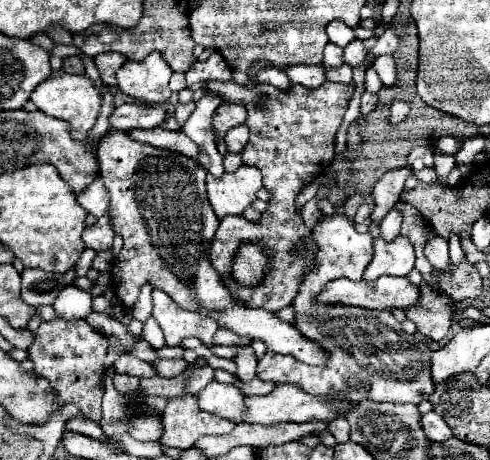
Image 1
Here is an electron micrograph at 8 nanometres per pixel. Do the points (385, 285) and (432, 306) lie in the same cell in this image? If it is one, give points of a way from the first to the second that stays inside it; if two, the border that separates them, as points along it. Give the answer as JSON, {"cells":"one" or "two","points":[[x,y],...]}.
{"cells":"two","points":[[403,309],[409,308],[410,306],[414,306],[414,304],[418,303],[420,291],[417,286]]}

